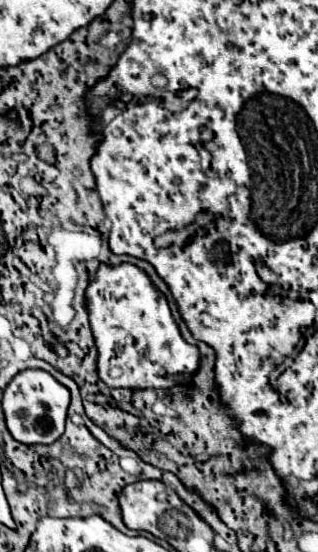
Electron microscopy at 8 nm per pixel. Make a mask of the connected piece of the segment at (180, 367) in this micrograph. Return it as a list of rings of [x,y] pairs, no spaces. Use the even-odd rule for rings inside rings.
[[[99,264],[95,278],[85,288],[85,306],[89,310],[89,326],[97,348],[97,376],[101,382],[105,382],[109,388],[129,388],[129,390],[171,390],[173,386],[189,386],[187,380],[191,380],[193,372],[199,370],[201,358],[199,348],[191,346],[183,340],[179,326],[175,324],[167,298],[159,292],[151,282],[151,278],[133,264]],[[117,366],[123,370],[119,378],[109,376],[109,368]]]

